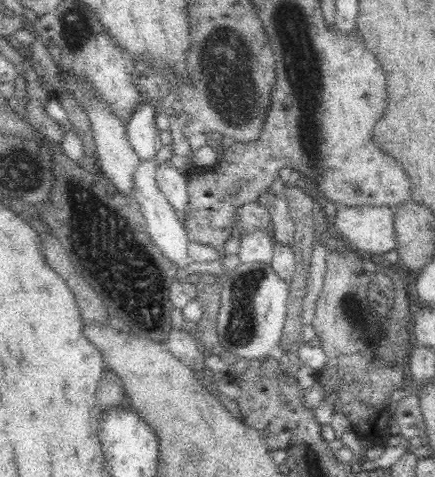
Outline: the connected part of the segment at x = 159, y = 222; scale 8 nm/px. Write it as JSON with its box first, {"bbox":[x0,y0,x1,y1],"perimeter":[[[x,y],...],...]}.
{"bbox":[130,159,193,268],"perimeter":[[[152,159],[139,161],[136,170],[133,172],[133,187],[130,196],[136,199],[141,206],[142,214],[145,216],[147,222],[148,238],[162,250],[162,253],[172,263],[176,263],[178,268],[184,268],[193,262],[190,256],[187,255],[187,246],[190,242],[186,231],[184,231],[181,219],[176,216],[174,207],[166,200],[164,193],[160,191],[158,183],[156,183],[155,170],[156,164],[154,164]]]}

